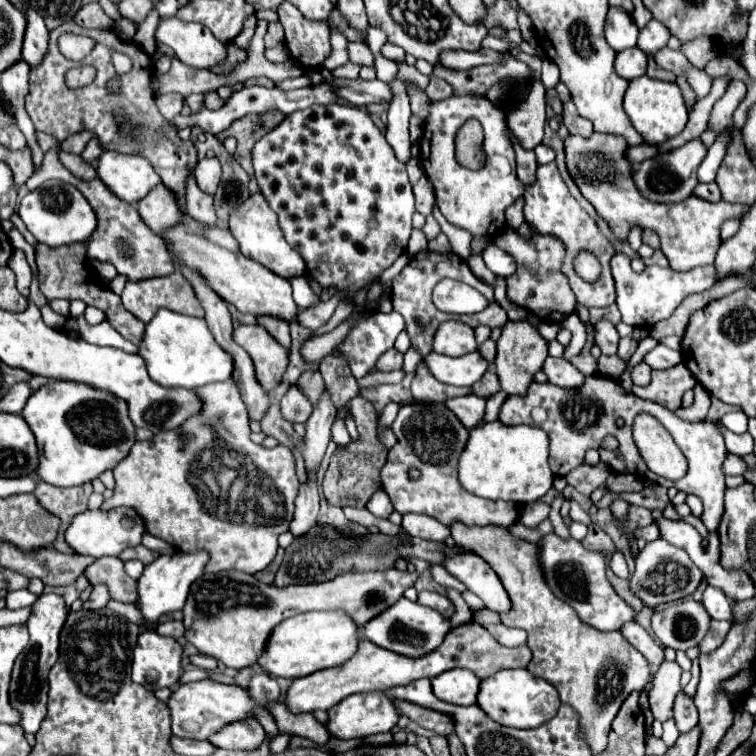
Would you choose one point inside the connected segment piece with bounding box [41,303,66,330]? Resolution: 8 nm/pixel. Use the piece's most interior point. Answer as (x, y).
(52, 319)

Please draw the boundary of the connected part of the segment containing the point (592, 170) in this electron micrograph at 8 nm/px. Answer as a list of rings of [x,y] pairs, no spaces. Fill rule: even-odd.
[[[597,132],[587,140],[581,136],[569,136],[565,140],[567,166],[583,196],[597,208],[599,216],[609,222],[611,230],[619,238],[627,238],[631,224],[657,232],[657,236],[661,238],[661,250],[673,270],[689,270],[713,264],[717,248],[721,246],[719,226],[729,218],[741,220],[749,208],[741,208],[739,204],[729,204],[723,200],[707,202],[697,196],[689,196],[685,202],[673,206],[649,202],[635,188],[633,170],[625,158],[625,150],[627,142],[623,138]]]

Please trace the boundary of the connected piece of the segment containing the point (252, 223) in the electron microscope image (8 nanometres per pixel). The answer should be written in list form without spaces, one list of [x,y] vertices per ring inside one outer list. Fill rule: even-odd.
[[[261,192],[251,194],[241,204],[241,208],[237,208],[231,214],[231,218],[229,218],[229,230],[235,236],[235,240],[239,242],[241,252],[247,258],[257,260],[259,264],[263,264],[265,268],[273,270],[275,274],[279,274],[279,276],[283,276],[287,280],[291,280],[295,276],[305,276],[307,274],[305,272],[307,270],[305,268],[305,260],[301,258],[301,254],[297,250],[293,250],[287,244],[287,240],[285,240],[285,236],[283,236],[283,232],[281,232],[281,228],[277,224],[277,214],[271,212],[271,208],[269,208],[269,204],[267,204],[267,200],[265,200],[265,196]]]

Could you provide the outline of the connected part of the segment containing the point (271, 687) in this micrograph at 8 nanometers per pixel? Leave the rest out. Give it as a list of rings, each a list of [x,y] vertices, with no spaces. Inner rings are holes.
[[[265,674],[253,676],[249,690],[245,690],[241,686],[219,684],[215,680],[179,684],[167,700],[167,706],[171,710],[171,730],[179,738],[207,740],[211,734],[215,734],[221,726],[225,726],[229,722],[253,718],[253,714],[249,712],[251,708],[255,708],[255,706],[263,708],[265,702],[277,702],[279,696],[281,694],[279,694],[279,686],[277,686],[275,678],[265,676]]]

